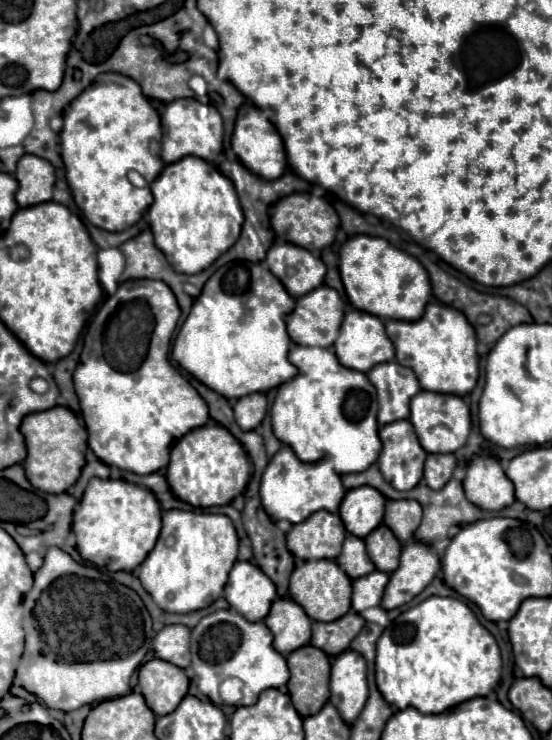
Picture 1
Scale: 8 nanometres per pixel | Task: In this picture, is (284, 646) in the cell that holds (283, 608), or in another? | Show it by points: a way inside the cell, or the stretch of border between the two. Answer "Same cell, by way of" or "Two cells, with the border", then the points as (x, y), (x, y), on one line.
Same cell, by way of (291, 621)

